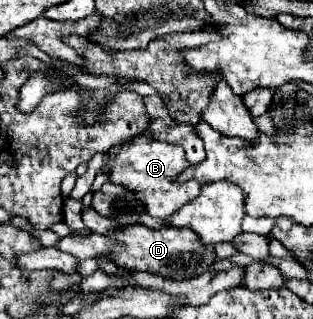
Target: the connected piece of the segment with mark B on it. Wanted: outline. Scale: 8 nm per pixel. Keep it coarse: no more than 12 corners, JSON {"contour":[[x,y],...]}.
{"contour":[[138,136],[106,174],[168,218],[202,188],[180,146]]}

